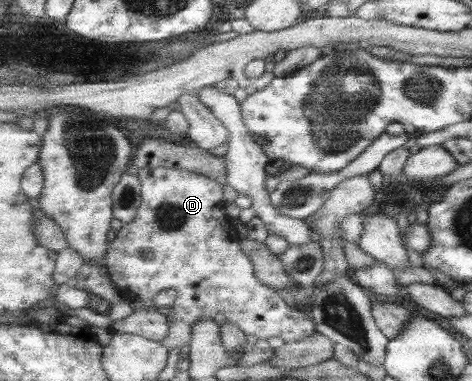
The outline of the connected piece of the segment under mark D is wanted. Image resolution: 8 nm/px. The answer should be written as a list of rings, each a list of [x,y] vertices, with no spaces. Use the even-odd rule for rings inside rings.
[[[143,168],[137,175],[141,191],[139,209],[135,217],[123,224],[116,231],[115,239],[109,242],[108,259],[104,266],[117,289],[133,295],[129,301],[142,299],[149,310],[137,310],[132,317],[115,321],[111,327],[119,333],[158,341],[168,350],[189,345],[191,332],[197,321],[213,319],[217,313],[221,313],[227,323],[236,325],[245,335],[253,335],[255,339],[280,337],[285,342],[295,342],[316,332],[309,313],[294,311],[276,289],[263,285],[255,277],[252,261],[241,249],[241,244],[231,238],[231,218],[224,212],[224,189],[219,183],[215,183],[213,178],[181,168]],[[165,289],[174,289],[176,293],[170,315],[161,314],[159,307],[152,302]]]

